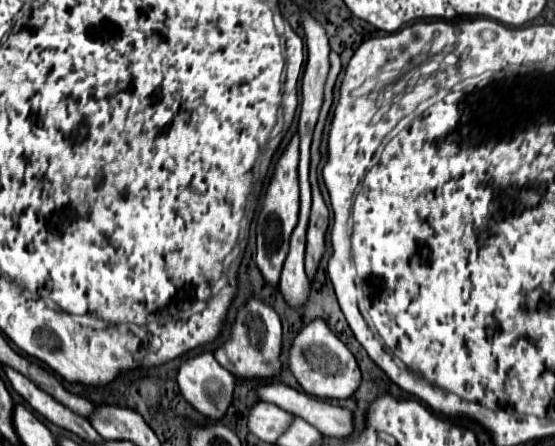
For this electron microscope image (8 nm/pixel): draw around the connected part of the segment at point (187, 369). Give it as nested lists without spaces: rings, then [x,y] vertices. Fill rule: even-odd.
[[[201,353],[201,355],[185,361],[177,373],[177,383],[179,383],[181,395],[193,409],[197,409],[199,413],[203,413],[205,417],[215,419],[215,421],[219,421],[227,413],[227,409],[233,401],[235,377],[227,369],[223,369],[211,353]]]

